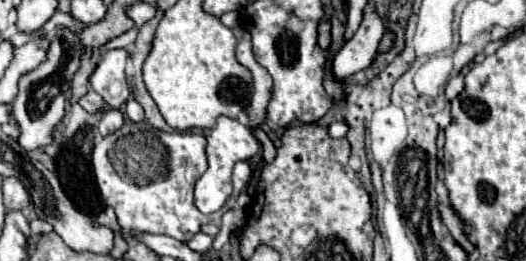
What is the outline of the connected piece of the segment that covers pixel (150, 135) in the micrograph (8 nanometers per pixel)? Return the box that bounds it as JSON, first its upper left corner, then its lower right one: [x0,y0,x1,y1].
[93,122,251,242]

